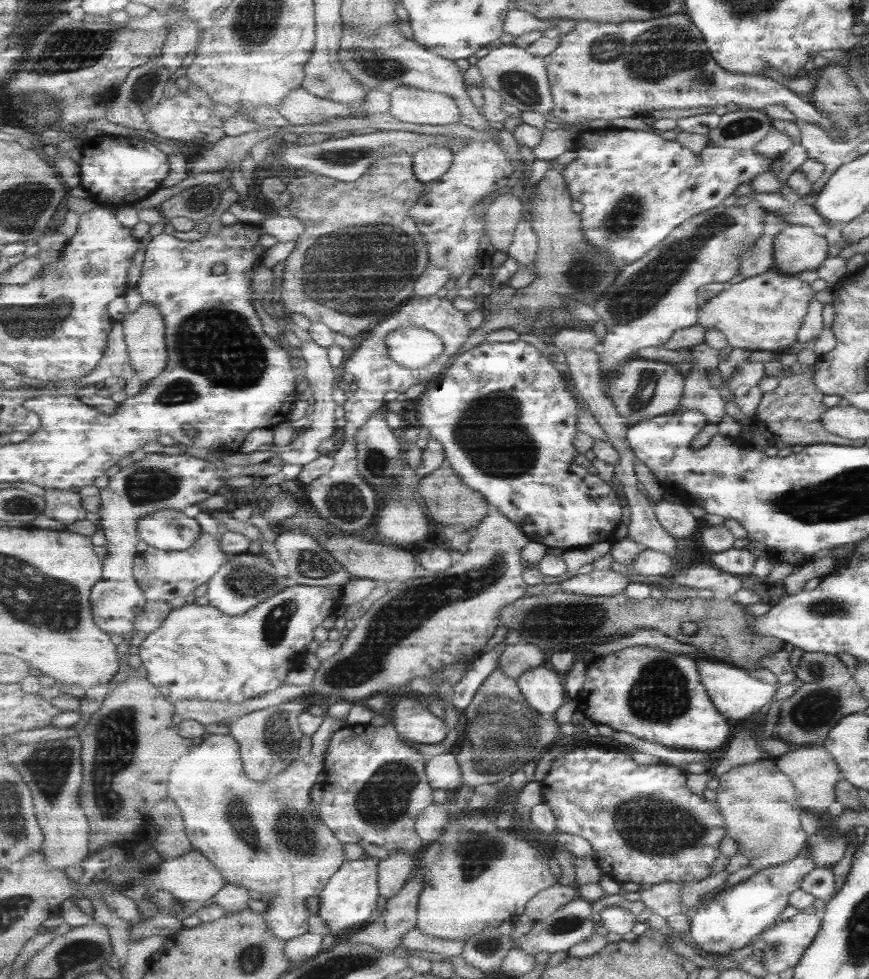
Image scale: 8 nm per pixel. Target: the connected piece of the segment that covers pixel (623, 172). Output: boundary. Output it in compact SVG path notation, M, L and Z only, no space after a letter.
M636 129L605 132L595 130L585 131L580 133L577 138L575 149L577 158L575 158L571 164L567 165L564 176L566 177L573 200L583 205L583 210L580 212L582 216L583 232L585 233L588 243L600 251L605 251L613 258L612 262L615 262L617 266L625 266L625 264L631 264L631 262L637 262L637 260L642 259L648 252L658 247L671 232L685 223L687 219L721 206L723 200L725 200L727 196L731 196L731 194L737 190L737 186L741 186L741 184L751 184L752 180L759 175L771 171L770 166L774 163L774 159L761 156L758 152L755 152L754 148L735 150L734 148L717 146L710 141L708 141L707 145L705 145L699 154L696 154L693 150L689 150L689 148L684 147L675 140L667 141L665 138L661 138L660 135L654 134L653 132Z

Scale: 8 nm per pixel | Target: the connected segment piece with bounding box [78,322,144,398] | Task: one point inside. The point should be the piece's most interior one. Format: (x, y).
(116, 362)

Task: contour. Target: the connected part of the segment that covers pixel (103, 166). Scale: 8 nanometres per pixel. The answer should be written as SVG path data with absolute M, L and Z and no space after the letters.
M104 134L87 138L80 149L80 184L89 197L104 206L133 207L162 188L161 182L169 176L168 154L149 142L130 136Z

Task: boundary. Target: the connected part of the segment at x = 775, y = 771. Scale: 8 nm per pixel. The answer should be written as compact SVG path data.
M776 759L733 768L719 778L715 792L727 836L737 841L738 850L746 854L748 864L755 871L795 860L808 844L810 836L803 830L803 806L798 801L798 790L791 777L779 770Z

